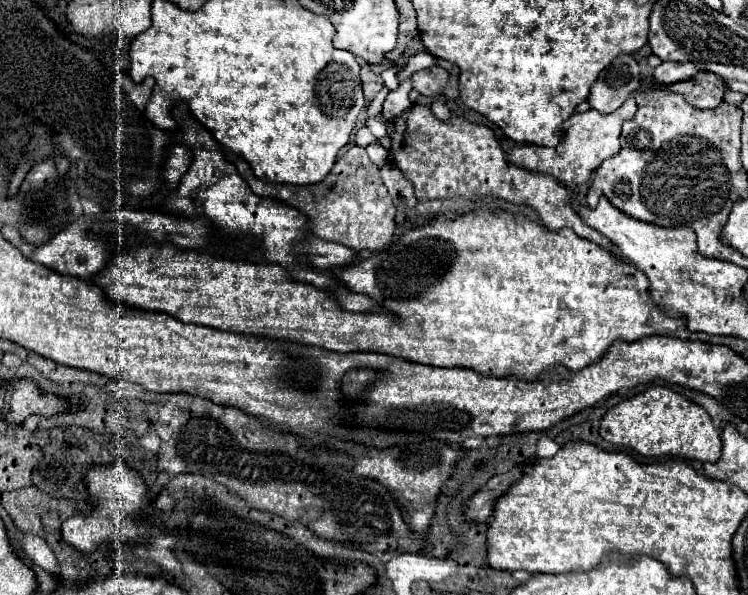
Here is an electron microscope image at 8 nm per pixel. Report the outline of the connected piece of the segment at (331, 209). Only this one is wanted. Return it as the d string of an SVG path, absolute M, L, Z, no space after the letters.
M353 145L331 169L327 179L315 185L287 185L287 183L271 183L255 177L251 167L231 151L227 151L227 159L237 167L243 181L251 187L255 195L261 197L277 197L283 203L293 205L301 213L311 219L311 231L325 241L335 241L355 251L381 251L385 245L393 241L395 235L395 205L383 185L379 173L381 169L367 157L363 147Z

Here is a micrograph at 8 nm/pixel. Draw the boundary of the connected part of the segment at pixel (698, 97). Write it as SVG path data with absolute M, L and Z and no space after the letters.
M699 71L693 79L679 81L667 87L655 87L655 89L669 89L673 93L679 93L685 97L687 103L695 109L715 109L723 103L725 93L729 91L723 77L711 73L711 71Z

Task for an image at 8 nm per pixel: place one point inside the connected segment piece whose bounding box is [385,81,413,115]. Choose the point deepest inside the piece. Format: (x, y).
(400, 98)

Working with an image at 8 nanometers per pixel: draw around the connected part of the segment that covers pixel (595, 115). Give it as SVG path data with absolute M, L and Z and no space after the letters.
M639 91L631 93L629 99L613 113L603 115L595 109L589 109L585 113L573 113L565 123L563 123L563 135L557 147L547 149L541 145L525 145L525 147L517 147L509 153L509 161L521 169L527 171L535 171L535 173L547 173L553 175L559 183L563 185L571 185L571 181L575 185L585 183L591 175L591 171L595 171L607 157L613 157L613 153L619 153L619 135L621 135L621 125L623 121L631 119L637 113L637 97Z

